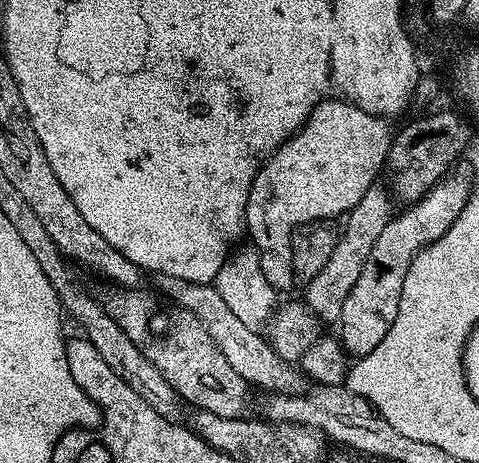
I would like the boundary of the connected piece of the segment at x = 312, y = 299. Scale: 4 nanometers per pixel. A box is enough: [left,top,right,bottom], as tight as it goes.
[303,184,395,323]

